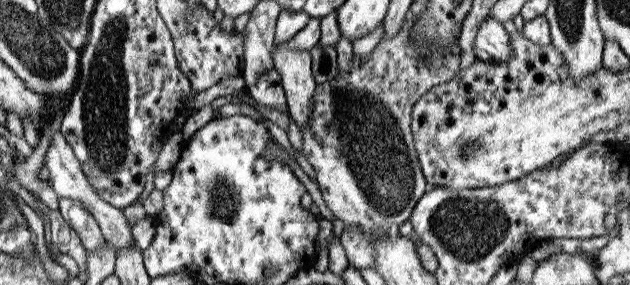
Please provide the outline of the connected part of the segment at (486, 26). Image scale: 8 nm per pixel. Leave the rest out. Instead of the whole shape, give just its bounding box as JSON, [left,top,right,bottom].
[474,16,512,62]

